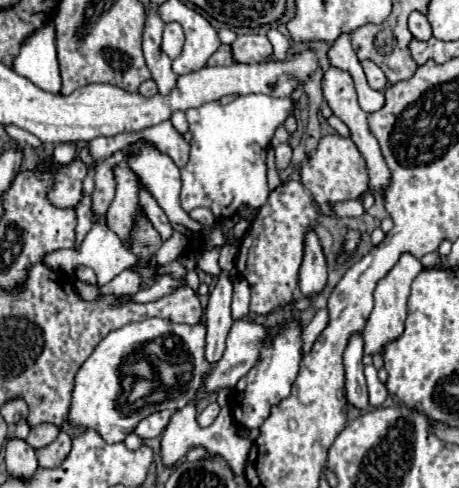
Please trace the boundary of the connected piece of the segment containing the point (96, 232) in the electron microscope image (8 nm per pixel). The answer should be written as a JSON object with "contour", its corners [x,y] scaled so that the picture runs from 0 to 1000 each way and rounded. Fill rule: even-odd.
{"contour":[[[205,453],[200,457],[200,469],[192,473],[192,482],[183,486],[183,494],[174,498],[174,506],[153,506],[153,510],[131,510],[131,514],[118,514],[118,518],[105,518],[96,527],[96,543],[105,543],[109,551],[126,555],[126,559],[157,559],[166,547],[174,543],[187,543],[196,551],[205,551],[209,559],[209,588],[222,588],[231,584],[235,576],[244,576],[257,559],[266,559],[270,551],[288,547],[301,539],[301,527],[288,523],[270,502],[266,494],[253,486],[253,477],[244,477],[235,469],[231,457],[218,457],[218,453]]]}

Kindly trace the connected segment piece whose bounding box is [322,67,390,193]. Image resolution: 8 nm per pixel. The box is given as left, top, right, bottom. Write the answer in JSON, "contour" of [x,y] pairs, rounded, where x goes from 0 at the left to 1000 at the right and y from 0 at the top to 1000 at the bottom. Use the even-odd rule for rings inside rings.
{"contour":[[[719,137],[710,150],[706,150],[706,162],[702,162],[702,186],[706,186],[706,203],[710,211],[719,215],[719,223],[728,227],[728,236],[736,236],[758,260],[763,260],[763,273],[767,273],[767,289],[776,293],[780,309],[789,314],[789,322],[797,326],[797,338],[802,338],[802,355],[806,355],[806,387],[810,391],[837,391],[845,371],[850,371],[850,355],[845,355],[845,342],[837,334],[837,322],[824,305],[824,289],[819,281],[810,281],[810,273],[802,268],[802,248],[797,248],[797,232],[784,223],[780,207],[776,207],[776,186],[771,186],[771,166],[767,158],[745,145],[745,141],[728,141]]]}

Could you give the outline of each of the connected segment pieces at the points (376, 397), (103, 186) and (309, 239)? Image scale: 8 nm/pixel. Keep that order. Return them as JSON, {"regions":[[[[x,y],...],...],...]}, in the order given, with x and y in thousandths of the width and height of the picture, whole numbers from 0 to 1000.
{"regions":[[[[802,748],[793,756],[793,768],[797,768],[797,781],[802,781],[802,805],[806,805],[806,834],[828,834],[837,826],[837,818],[845,814],[845,801],[837,793],[837,785],[824,777],[824,764],[819,764],[819,752],[815,748]]],[[[257,309],[248,314],[240,326],[222,330],[209,338],[209,355],[205,355],[205,375],[209,375],[209,387],[205,387],[205,400],[200,400],[200,428],[205,436],[214,441],[214,449],[222,449],[248,408],[248,355],[244,355],[244,342],[266,334],[270,330],[270,318]]],[[[675,469],[662,486],[662,527],[654,543],[649,584],[662,605],[688,605],[710,584],[710,531],[684,469]]]]}

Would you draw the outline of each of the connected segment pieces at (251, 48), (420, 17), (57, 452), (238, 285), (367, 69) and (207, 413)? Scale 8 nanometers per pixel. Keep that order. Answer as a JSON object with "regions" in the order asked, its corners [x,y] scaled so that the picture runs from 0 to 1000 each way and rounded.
{"regions":[[[[519,72],[505,109],[519,129],[566,129],[593,117],[593,92],[580,72]]],[[[893,27],[889,59],[915,84],[932,84],[941,76],[941,55],[932,51],[932,39],[924,27]]],[[[131,883],[122,904],[100,912],[96,920],[78,920],[83,953],[87,957],[126,957],[148,928],[153,928],[153,895],[139,883]]],[[[514,568],[505,609],[505,650],[527,654],[540,641],[540,621],[545,621],[545,584],[532,568]]],[[[784,125],[789,129],[789,141],[793,141],[793,150],[797,150],[797,166],[802,166],[802,174],[810,178],[810,182],[824,182],[824,186],[832,186],[837,178],[841,178],[841,158],[837,158],[837,150],[832,150],[832,141],[815,129],[815,125]]],[[[458,826],[436,850],[431,850],[431,867],[440,871],[440,875],[453,875],[453,871],[462,871],[462,863],[471,859],[471,850],[475,850],[475,842],[479,842],[479,834],[475,834],[475,826]]]]}

